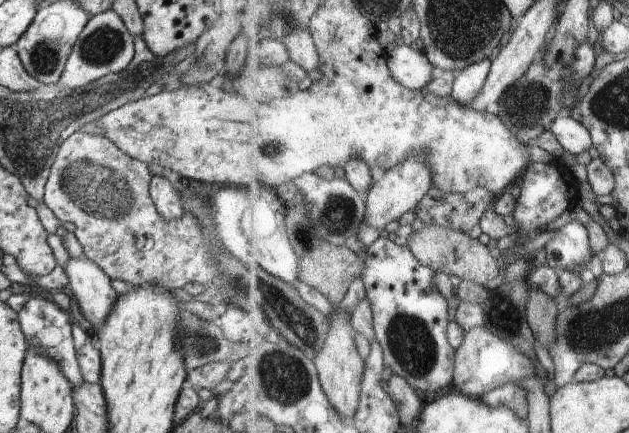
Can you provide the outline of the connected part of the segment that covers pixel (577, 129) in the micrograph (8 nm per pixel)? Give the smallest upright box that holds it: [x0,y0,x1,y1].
[552,113,595,156]

